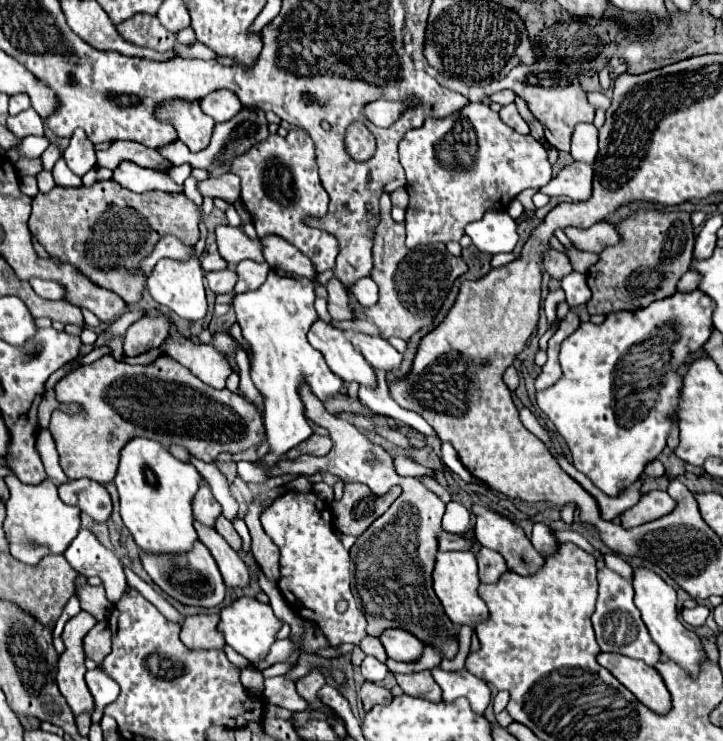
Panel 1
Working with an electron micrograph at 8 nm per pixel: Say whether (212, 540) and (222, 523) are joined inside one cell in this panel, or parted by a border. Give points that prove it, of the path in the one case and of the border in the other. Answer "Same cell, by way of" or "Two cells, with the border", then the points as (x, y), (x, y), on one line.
Two cells, with the border (215, 526), (217, 533), (235, 551), (240, 552)

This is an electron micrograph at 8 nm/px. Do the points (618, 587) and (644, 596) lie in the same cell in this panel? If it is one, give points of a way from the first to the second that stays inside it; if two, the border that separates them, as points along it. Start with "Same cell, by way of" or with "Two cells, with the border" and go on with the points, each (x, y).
Two cells, with the border (631, 582), (634, 589), (635, 605), (639, 609), (653, 641), (656, 643), (656, 646), (659, 646), (662, 654)

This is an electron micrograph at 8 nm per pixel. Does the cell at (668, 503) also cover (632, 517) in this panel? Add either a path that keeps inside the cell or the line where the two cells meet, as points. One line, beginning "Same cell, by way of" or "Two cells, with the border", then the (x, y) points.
Same cell, by way of (650, 514)

